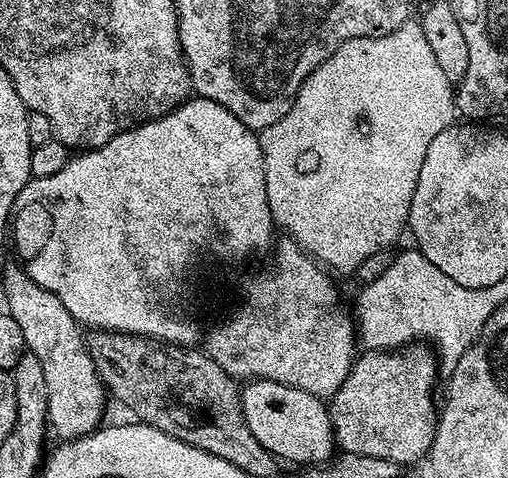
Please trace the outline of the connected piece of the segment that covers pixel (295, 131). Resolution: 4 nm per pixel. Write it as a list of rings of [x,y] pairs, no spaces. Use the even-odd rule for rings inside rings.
[[[407,23],[384,37],[357,37],[343,43],[300,87],[288,115],[284,115],[284,119],[274,123],[272,127],[261,130],[266,190],[275,222],[281,228],[283,225],[290,232],[287,234],[315,261],[331,270],[339,269],[340,272],[348,275],[353,274],[357,266],[370,255],[376,254],[381,249],[391,248],[394,245],[393,241],[401,235],[402,229],[404,233],[407,228],[412,195],[420,179],[420,167],[424,167],[424,155],[428,155],[428,147],[432,139],[436,139],[436,135],[440,135],[440,131],[444,131],[455,120],[455,92],[455,86],[444,76],[442,68],[436,64],[436,55],[432,55],[432,47],[428,47],[428,39],[424,39],[421,24]]]

